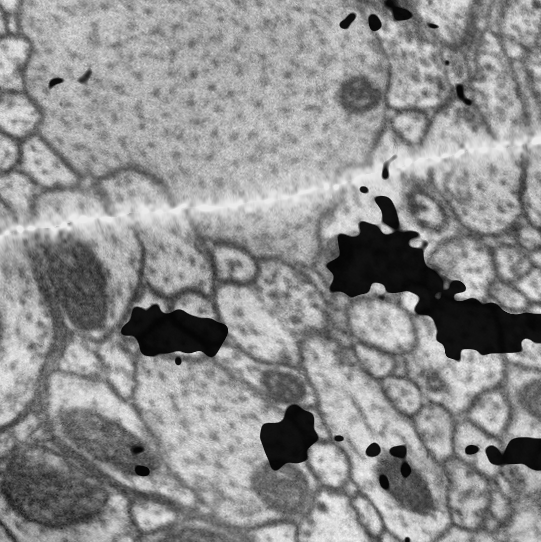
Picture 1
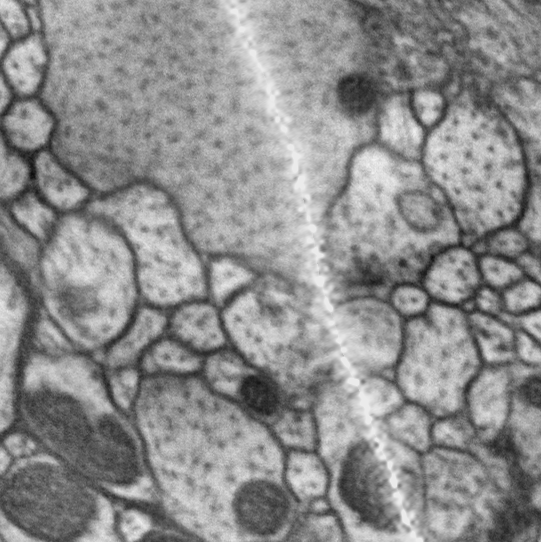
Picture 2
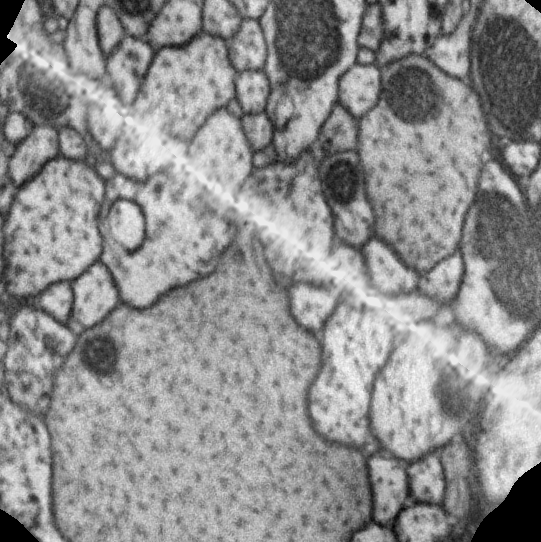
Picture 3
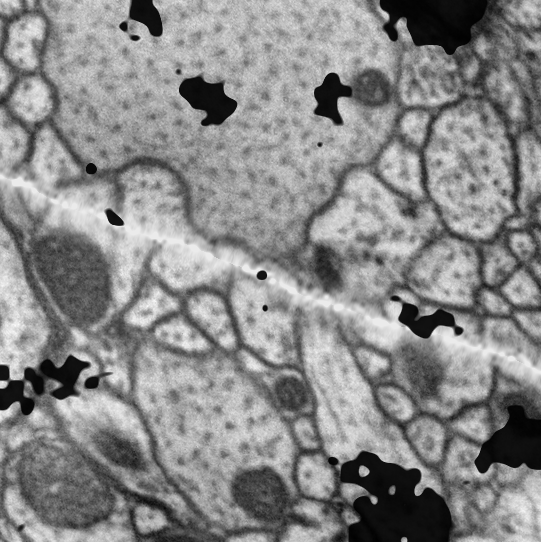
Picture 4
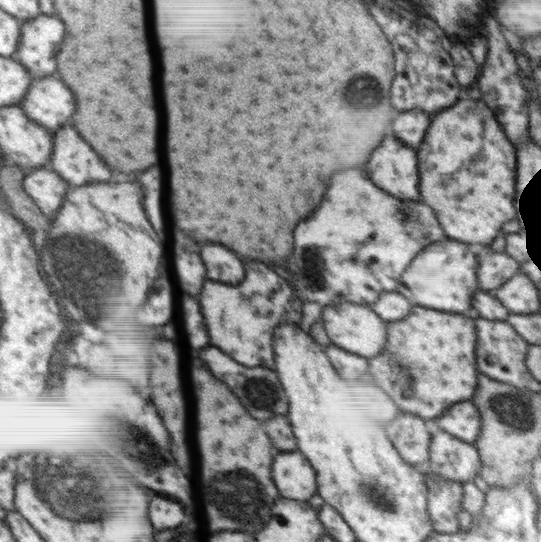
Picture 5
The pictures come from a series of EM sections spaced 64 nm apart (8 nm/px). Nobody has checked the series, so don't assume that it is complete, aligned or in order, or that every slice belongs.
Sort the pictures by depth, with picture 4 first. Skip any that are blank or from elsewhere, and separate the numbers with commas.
4, 5, 1, 3, 2

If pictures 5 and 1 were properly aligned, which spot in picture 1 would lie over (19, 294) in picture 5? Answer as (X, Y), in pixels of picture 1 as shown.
(19, 301)

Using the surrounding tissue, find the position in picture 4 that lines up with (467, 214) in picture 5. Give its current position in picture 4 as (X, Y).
(468, 211)

